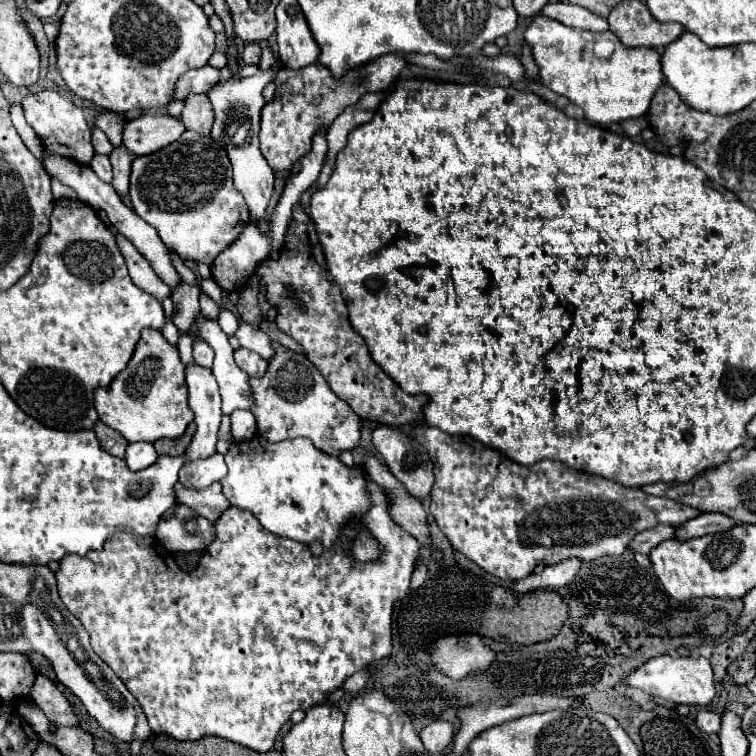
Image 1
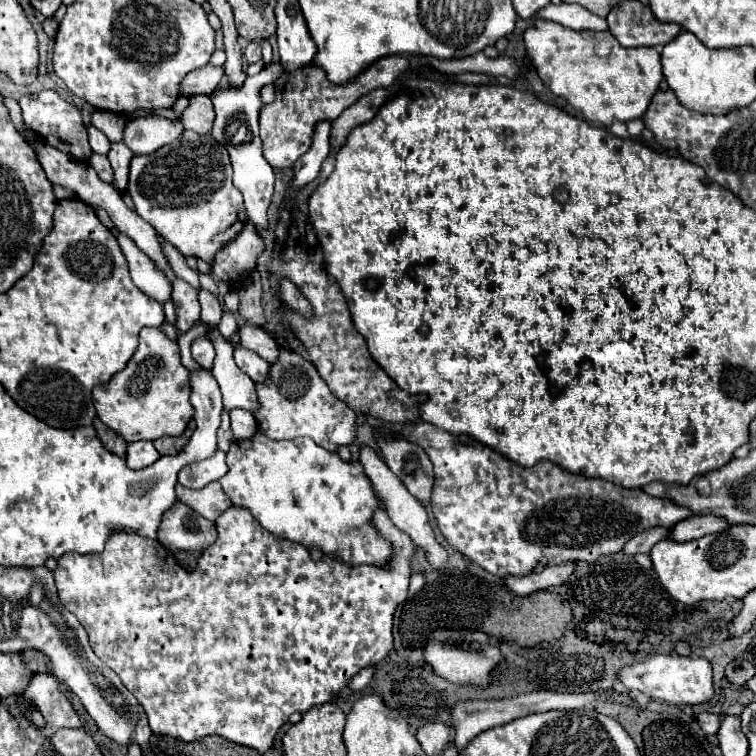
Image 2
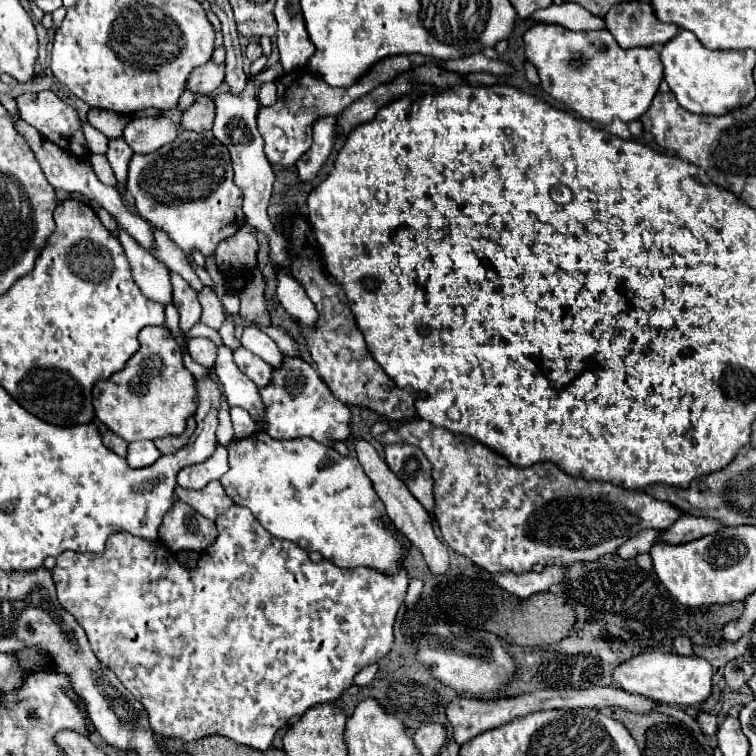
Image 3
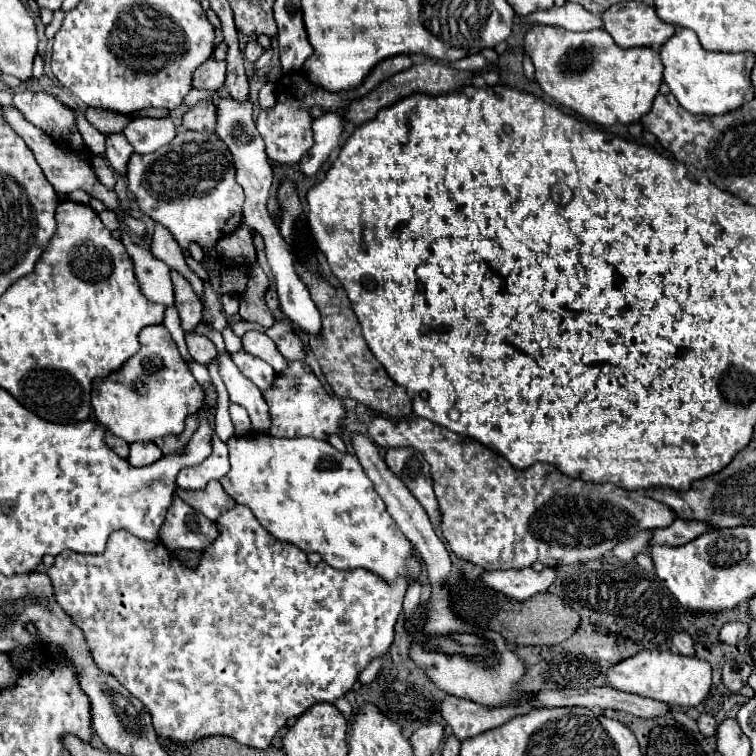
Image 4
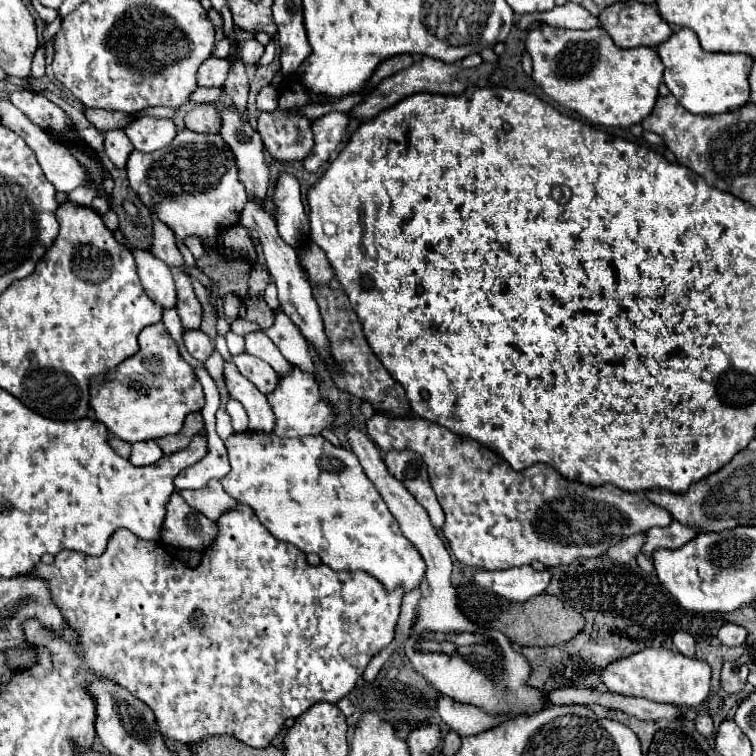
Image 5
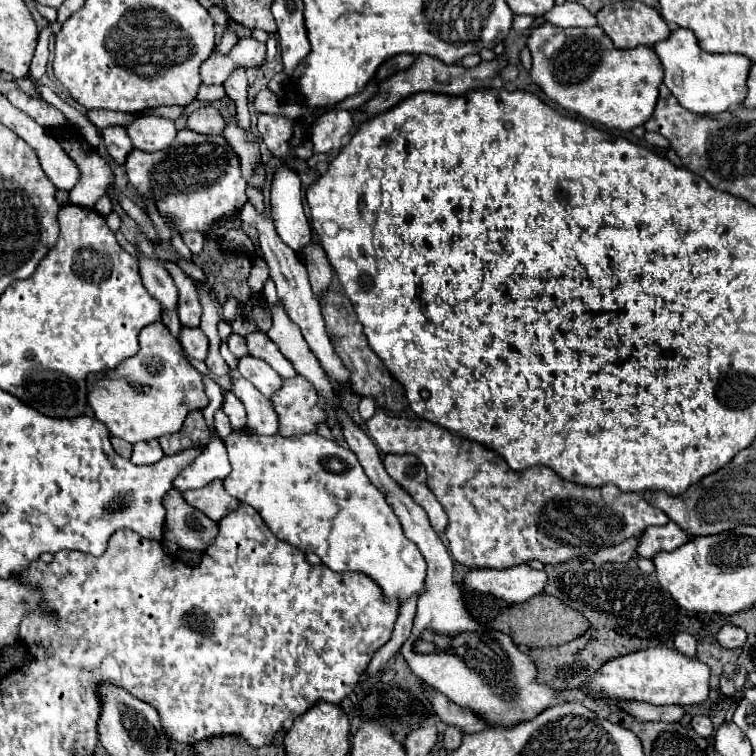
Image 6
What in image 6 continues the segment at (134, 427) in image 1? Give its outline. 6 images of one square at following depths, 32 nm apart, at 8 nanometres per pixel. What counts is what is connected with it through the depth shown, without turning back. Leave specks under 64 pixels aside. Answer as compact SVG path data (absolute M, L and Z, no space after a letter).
M154 322L140 332L140 350L118 368L94 374L88 380L88 404L96 418L106 424L112 436L130 444L176 434L188 412L208 406L200 372L184 358L180 342L162 322Z

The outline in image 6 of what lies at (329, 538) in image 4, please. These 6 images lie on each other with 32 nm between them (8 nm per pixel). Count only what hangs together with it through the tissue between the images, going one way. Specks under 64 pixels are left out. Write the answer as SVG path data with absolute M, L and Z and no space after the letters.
M250 430L232 432L224 444L232 464L232 472L222 480L226 492L244 504L250 504L278 540L288 542L302 552L318 554L320 560L334 572L354 570L368 574L376 580L376 584L380 584L384 596L398 596L400 602L422 590L426 576L424 556L418 552L418 546L404 536L392 508L368 480L350 448L326 440L320 434L284 438L260 436Z

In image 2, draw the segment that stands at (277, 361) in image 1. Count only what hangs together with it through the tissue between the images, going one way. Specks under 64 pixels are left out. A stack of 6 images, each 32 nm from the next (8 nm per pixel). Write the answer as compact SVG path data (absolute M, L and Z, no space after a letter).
M280 348L278 360L270 366L270 376L264 384L256 384L256 396L260 408L254 412L254 416L258 420L260 432L270 440L308 436L328 452L338 452L340 446L352 446L356 442L358 432L354 410L330 392L314 364L300 354Z

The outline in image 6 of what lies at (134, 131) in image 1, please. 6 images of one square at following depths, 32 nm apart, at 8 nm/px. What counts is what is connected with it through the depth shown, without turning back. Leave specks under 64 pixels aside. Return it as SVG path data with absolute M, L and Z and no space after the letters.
M140 116L126 128L134 148L142 152L158 152L168 148L176 136L176 126L168 118Z

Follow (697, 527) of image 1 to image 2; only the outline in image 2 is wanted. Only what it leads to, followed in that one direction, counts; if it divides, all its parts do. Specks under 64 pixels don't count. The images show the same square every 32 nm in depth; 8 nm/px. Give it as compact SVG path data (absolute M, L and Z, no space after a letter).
M690 516L682 522L678 522L678 526L674 526L674 538L676 542L688 542L694 538L702 538L706 534L716 534L730 528L728 520L722 516Z

